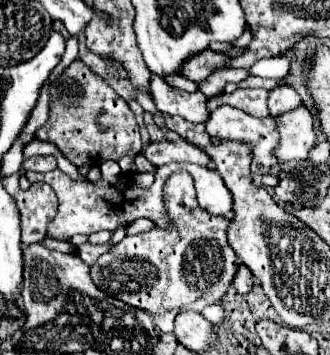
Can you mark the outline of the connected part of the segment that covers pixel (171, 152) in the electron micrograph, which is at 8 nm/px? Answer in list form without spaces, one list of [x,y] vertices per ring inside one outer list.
[[[186,140],[150,142],[150,146],[144,150],[144,156],[154,166],[162,166],[162,164],[170,164],[170,162],[192,162],[192,164],[206,166],[206,168],[214,170],[214,164],[210,162],[210,156],[202,154],[202,150],[198,150],[196,146],[192,146]]]

